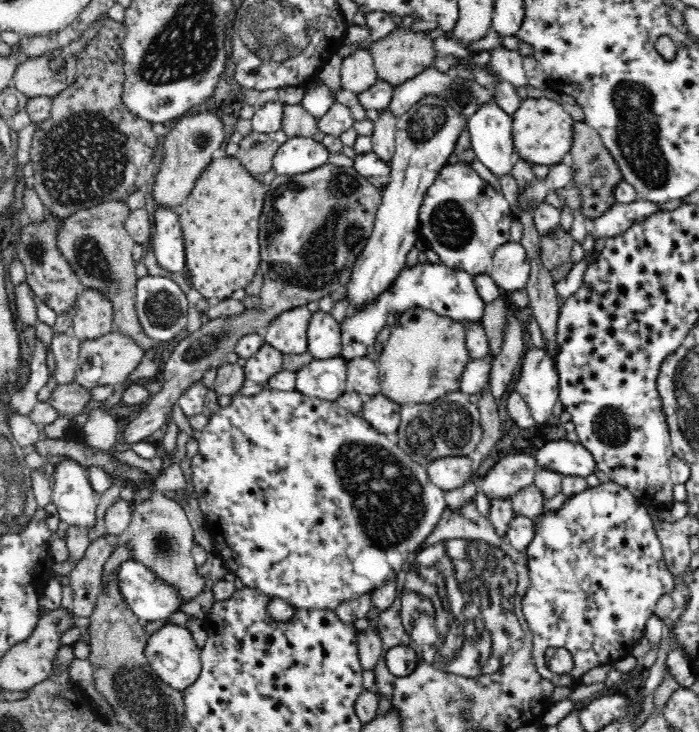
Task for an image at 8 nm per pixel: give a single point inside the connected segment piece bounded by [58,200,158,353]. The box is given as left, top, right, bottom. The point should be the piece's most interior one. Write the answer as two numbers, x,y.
94,241

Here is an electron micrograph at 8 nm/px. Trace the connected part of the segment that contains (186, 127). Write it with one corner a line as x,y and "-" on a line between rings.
211,111
182,116
172,123
161,140
164,147
163,162
155,176
153,198
159,206
173,210
190,196
198,178
212,163
214,152
224,142
224,124

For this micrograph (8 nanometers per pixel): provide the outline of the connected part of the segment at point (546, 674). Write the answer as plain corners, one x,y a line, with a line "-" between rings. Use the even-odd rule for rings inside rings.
612,480
607,483
600,483
594,488
588,487
586,490
579,492
579,494
568,497
564,506
558,511
545,510
541,516
538,516
538,518
534,520
534,525
536,525
536,534
534,534
532,542
528,544
524,551
529,587
522,601
523,614
534,637
534,648
532,648
531,655
534,665
536,665
536,671
538,671
544,679
554,683
554,686
569,686
570,688
574,688
580,682
584,674
591,668
612,664
615,660
620,660
625,656
632,655
631,652
638,644
638,640
644,636
648,618
655,614
655,606
656,602
658,602
658,598
664,596
664,594
671,594
677,583
672,573
668,571
668,567
666,567
662,543
660,543
658,535
656,535
654,521
652,521
652,515
649,514
648,508
642,505
641,502
636,499
636,496
633,496
627,488
616,484
-
548,648
566,648
566,650
572,653
574,666
572,672
570,672
568,676
558,677
556,673
548,670
548,666
546,666
546,662
544,662
544,653

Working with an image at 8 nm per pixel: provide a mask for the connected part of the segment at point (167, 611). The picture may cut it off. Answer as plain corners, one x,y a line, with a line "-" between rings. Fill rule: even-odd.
129,559
122,562
115,572
118,577
118,585
120,585
120,593
143,623
156,622
156,620
167,622
174,612
180,612
180,608
184,606
184,601
178,595
178,589
168,585
166,581
158,579
152,573
152,569
148,569
144,563
138,560

